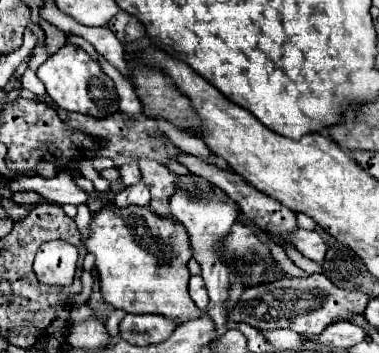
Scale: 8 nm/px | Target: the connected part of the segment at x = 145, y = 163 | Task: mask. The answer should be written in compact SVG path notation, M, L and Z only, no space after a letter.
M140 158L137 160L142 176L144 180L147 180L147 184L149 184L149 190L151 190L151 202L149 202L149 206L151 206L151 210L155 212L155 214L163 214L163 216L169 216L169 218L173 218L171 214L169 214L169 206L167 206L167 200L169 200L169 194L173 194L173 182L175 182L175 174L173 172L169 172L163 164L159 164L159 162L155 162L155 160L149 160L149 158Z

